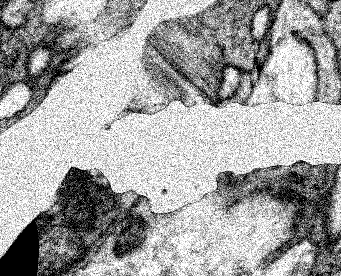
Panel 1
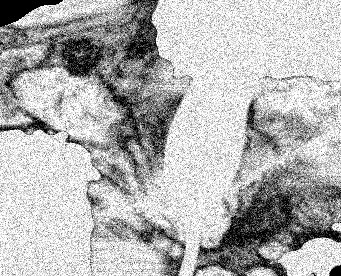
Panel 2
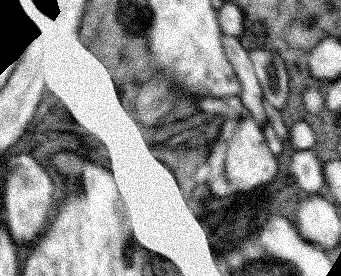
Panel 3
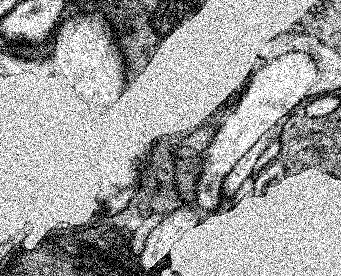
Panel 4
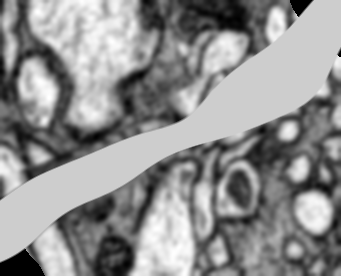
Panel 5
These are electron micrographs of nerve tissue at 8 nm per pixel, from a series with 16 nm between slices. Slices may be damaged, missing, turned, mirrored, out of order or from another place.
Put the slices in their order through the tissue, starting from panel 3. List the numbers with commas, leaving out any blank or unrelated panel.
3, 2, 5, 1, 4

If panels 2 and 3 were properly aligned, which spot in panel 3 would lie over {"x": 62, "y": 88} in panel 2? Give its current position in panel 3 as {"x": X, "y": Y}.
{"x": 170, "y": 1}

